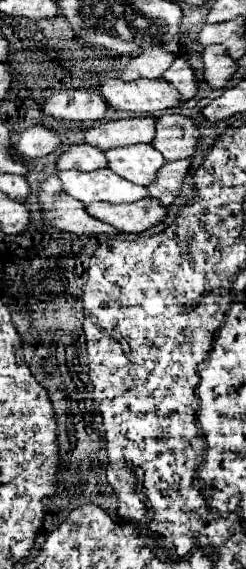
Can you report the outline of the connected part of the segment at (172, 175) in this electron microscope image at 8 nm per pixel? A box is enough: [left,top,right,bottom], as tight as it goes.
[148,159,192,205]

